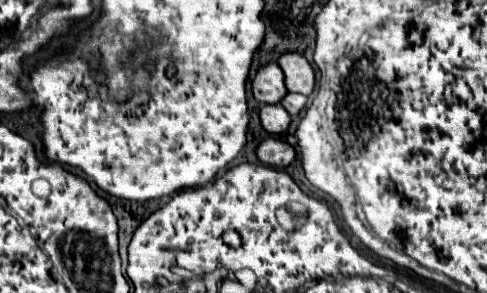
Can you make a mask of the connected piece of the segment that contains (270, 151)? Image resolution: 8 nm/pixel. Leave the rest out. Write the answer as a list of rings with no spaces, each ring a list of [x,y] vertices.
[[[268,138],[268,140],[262,140],[258,144],[256,156],[266,166],[286,168],[296,158],[296,152],[294,152],[294,148],[288,142],[278,140],[278,138]]]

